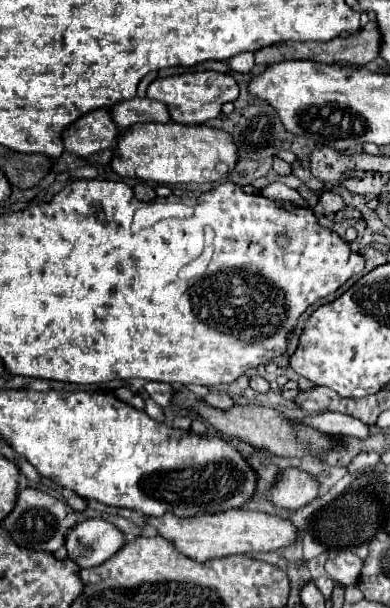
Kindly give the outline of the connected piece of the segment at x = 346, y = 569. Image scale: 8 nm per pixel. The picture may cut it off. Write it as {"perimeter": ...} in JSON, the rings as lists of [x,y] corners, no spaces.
{"perimeter":[[[343,550],[343,552],[333,554],[327,560],[325,570],[335,582],[347,586],[347,584],[355,584],[355,580],[359,578],[359,568],[361,566],[363,566],[361,558],[357,558],[351,550]]]}

